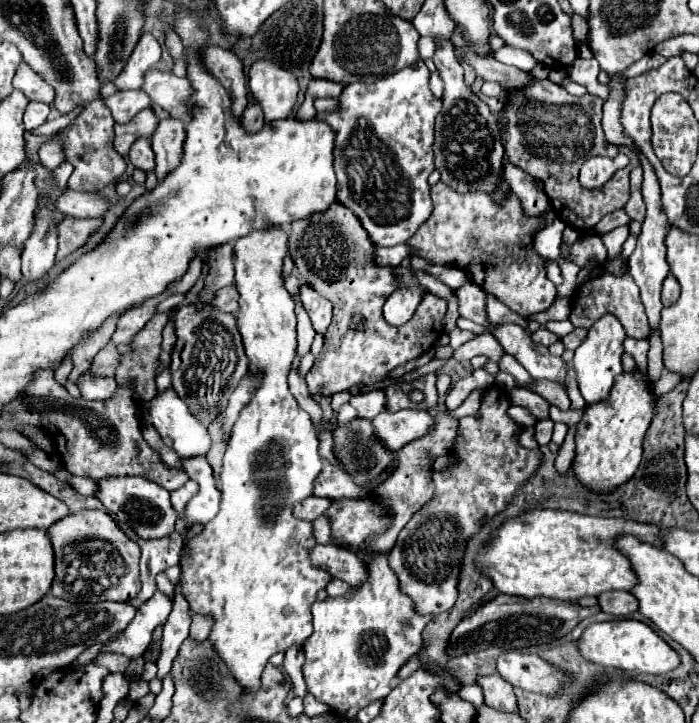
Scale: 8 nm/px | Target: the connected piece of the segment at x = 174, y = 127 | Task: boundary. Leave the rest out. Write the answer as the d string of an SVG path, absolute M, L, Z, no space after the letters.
M168 116L158 122L158 128L152 136L152 150L156 154L156 176L162 180L172 172L182 158L182 142L186 138L184 120Z

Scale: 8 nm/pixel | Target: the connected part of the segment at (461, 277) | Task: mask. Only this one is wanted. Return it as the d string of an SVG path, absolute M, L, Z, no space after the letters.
M430 266L424 270L426 274L432 274L434 278L438 278L442 284L446 284L448 288L460 288L462 284L468 282L468 276L464 270L460 268L448 268L448 266Z

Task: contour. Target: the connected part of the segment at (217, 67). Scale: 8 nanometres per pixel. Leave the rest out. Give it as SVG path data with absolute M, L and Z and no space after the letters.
M212 46L204 54L206 68L222 82L222 86L230 92L232 96L232 110L236 116L240 116L248 104L248 86L246 86L246 76L244 76L244 64L242 60L234 54L230 48L220 48Z

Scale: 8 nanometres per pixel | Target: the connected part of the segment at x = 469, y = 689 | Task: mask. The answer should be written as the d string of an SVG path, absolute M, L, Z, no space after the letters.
M462 684L462 686L458 688L458 694L460 694L462 698L466 698L466 700L468 700L470 704L474 704L474 706L478 706L478 704L484 702L482 688L480 688L478 684Z

